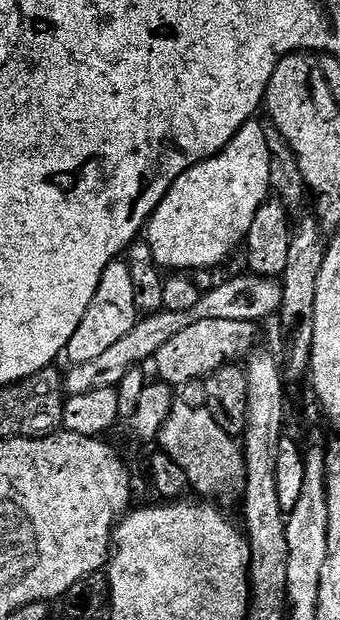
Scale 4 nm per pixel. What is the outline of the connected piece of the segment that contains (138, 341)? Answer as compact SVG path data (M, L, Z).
M243 272L240 278L231 278L212 290L204 289L200 293L196 306L189 312L169 312L162 309L157 314L148 314L136 321L135 327L117 344L112 344L101 356L85 364L74 364L65 374L65 390L68 395L81 392L97 392L97 388L116 388L128 371L146 360L154 359L155 353L173 336L179 335L184 328L189 328L197 320L241 320L262 324L266 318L274 319L281 308L283 284L278 277L266 278L250 272Z

